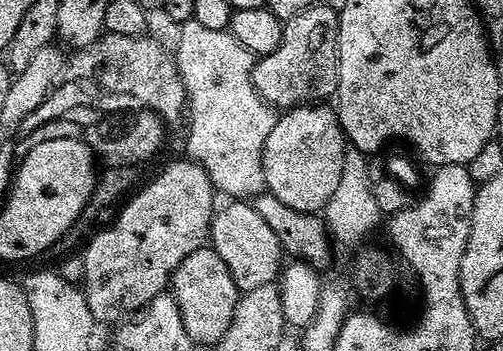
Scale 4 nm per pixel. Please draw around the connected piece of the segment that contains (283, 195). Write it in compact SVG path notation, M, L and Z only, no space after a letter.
M309 103L283 112L275 120L262 150L262 172L267 190L297 211L316 213L323 210L343 172L348 145L337 112L326 106Z

